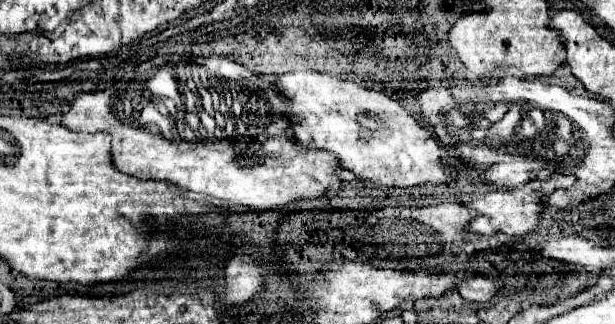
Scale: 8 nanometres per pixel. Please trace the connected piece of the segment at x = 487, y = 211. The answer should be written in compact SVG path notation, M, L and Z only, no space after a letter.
M552 173L548 181L540 181L540 179L532 179L526 185L514 187L512 191L488 191L482 193L478 199L468 201L466 207L472 207L478 211L478 215L466 225L468 231L478 233L478 235L494 235L494 233L506 233L510 237L518 237L524 235L528 231L532 231L538 225L538 213L540 213L540 203L542 197L558 187L568 187L568 177L564 175L556 175Z

